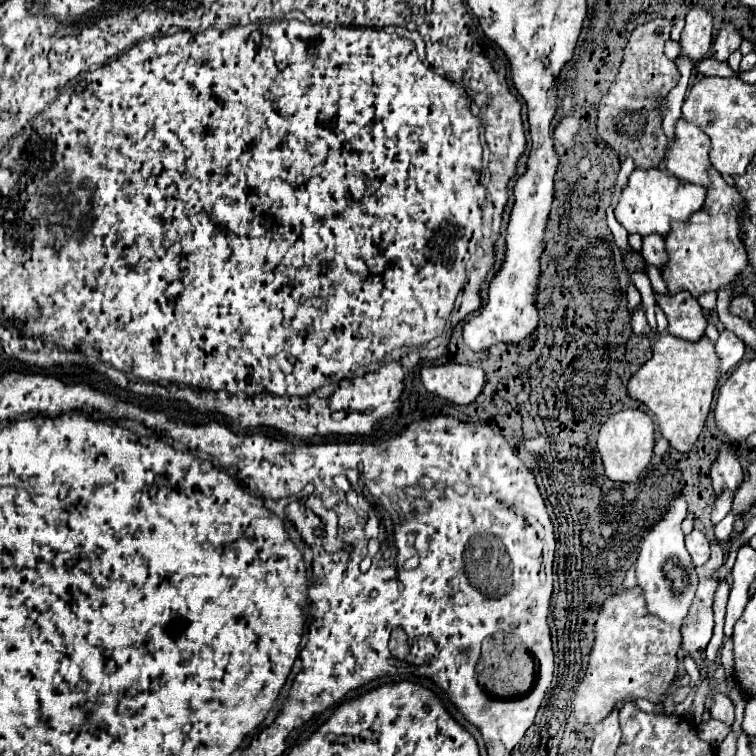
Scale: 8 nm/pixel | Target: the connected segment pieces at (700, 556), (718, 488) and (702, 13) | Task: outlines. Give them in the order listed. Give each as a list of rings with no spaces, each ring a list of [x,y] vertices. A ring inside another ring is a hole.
[[[692,530],[686,536],[686,550],[690,552],[694,566],[700,566],[710,558],[710,542],[700,530]]]
[[[724,444],[722,448],[724,450],[720,452],[718,460],[710,468],[710,478],[712,478],[712,484],[714,484],[714,494],[716,496],[720,496],[724,490],[736,492],[736,488],[740,488],[740,484],[744,482],[742,466],[740,466],[736,454],[732,454],[728,450],[730,444]]]
[[[694,6],[686,16],[686,26],[680,38],[680,54],[694,64],[704,60],[712,46],[712,14],[700,6]]]

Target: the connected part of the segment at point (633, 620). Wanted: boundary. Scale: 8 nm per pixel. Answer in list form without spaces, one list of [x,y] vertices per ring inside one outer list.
[[[640,588],[610,596],[600,610],[598,622],[594,626],[594,634],[596,634],[596,642],[590,652],[588,670],[586,670],[586,676],[582,678],[580,686],[576,688],[574,700],[572,700],[572,712],[574,712],[576,720],[596,726],[614,708],[614,704],[624,698],[648,698],[652,702],[660,702],[660,696],[666,692],[668,684],[672,682],[672,678],[676,674],[676,666],[678,666],[676,650],[682,640],[680,640],[680,630],[676,626],[666,624],[658,616],[648,612],[646,602],[640,594]]]

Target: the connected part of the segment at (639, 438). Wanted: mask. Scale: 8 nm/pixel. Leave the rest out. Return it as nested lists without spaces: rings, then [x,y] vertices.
[[[622,410],[612,414],[600,428],[598,452],[606,468],[606,476],[616,482],[634,482],[648,466],[654,454],[654,422],[642,410]]]

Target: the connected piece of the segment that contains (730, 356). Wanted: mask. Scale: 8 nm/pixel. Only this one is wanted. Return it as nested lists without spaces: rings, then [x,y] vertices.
[[[728,330],[720,332],[720,340],[716,342],[716,352],[722,360],[720,376],[726,376],[742,360],[744,350],[746,350],[746,344],[738,336],[734,336],[734,332],[728,332]]]

